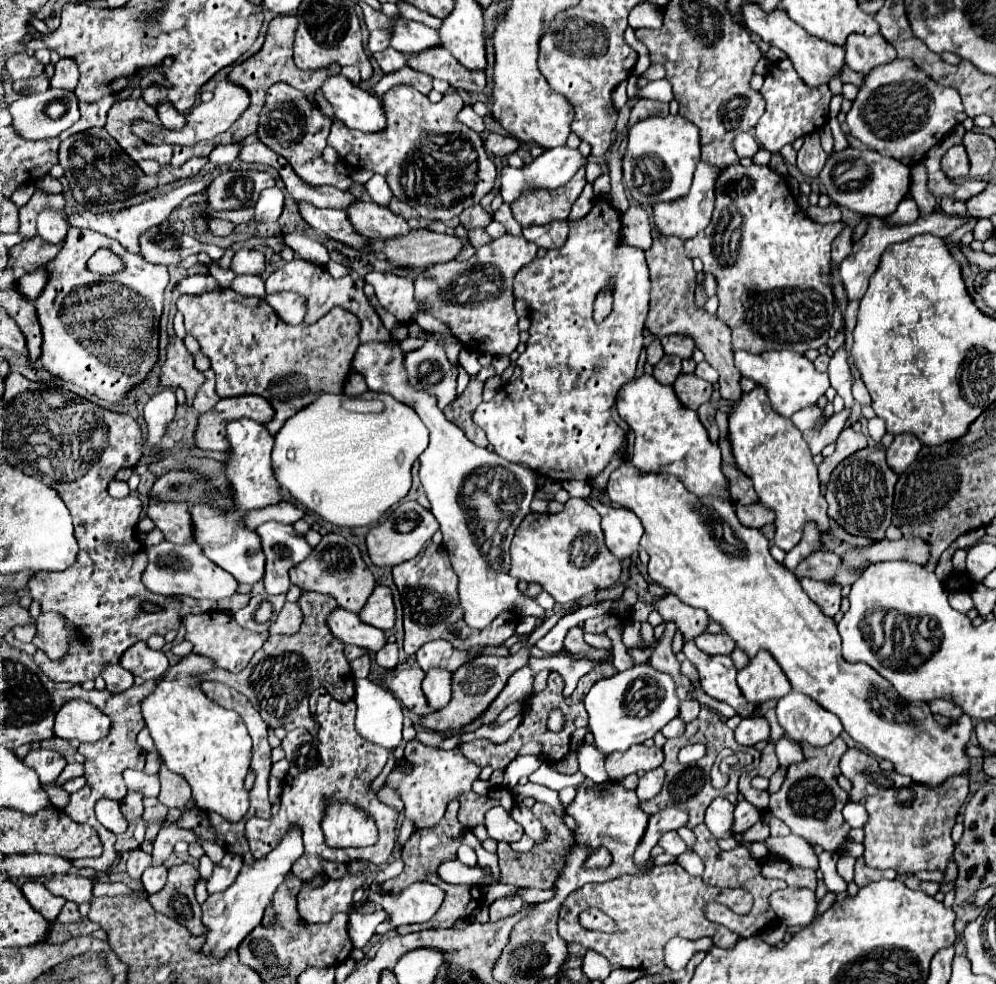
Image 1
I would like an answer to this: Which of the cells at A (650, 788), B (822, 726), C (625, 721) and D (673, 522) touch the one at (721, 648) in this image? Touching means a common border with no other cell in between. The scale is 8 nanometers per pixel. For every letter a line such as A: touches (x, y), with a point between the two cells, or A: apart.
A: apart
B: apart
C: apart
D: touches (730, 637)

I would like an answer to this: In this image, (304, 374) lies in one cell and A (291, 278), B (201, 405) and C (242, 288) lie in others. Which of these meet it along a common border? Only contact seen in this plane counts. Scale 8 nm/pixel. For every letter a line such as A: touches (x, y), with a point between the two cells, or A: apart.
A: touches (344, 308)
B: touches (214, 389)
C: touches (244, 295)

